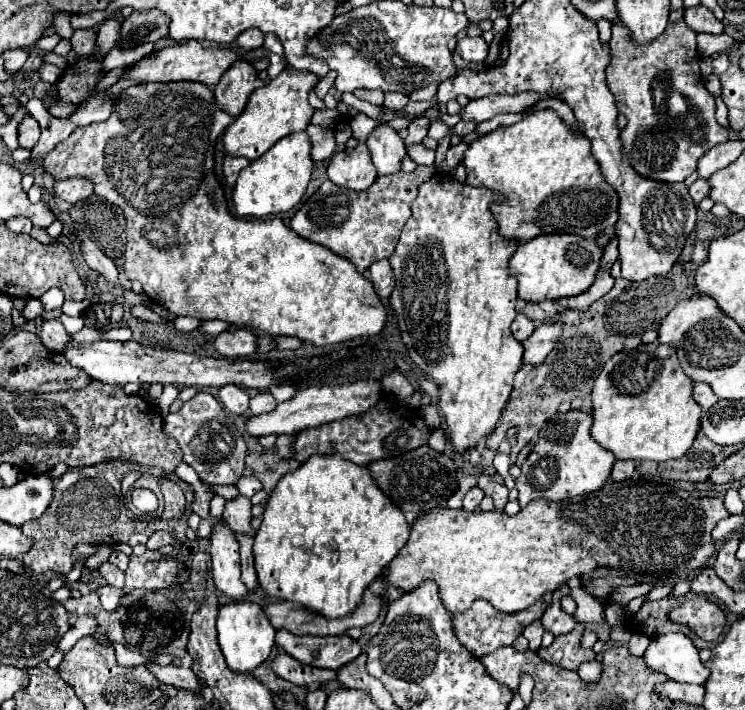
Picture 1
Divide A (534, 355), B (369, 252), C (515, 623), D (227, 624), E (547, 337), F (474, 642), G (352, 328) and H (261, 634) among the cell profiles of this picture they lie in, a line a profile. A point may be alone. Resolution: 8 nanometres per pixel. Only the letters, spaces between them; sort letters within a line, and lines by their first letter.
A E
B
C F
D H
G

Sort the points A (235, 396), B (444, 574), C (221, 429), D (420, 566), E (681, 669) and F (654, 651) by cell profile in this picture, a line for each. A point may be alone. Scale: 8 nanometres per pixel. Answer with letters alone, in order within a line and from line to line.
A
B D
C
E F

